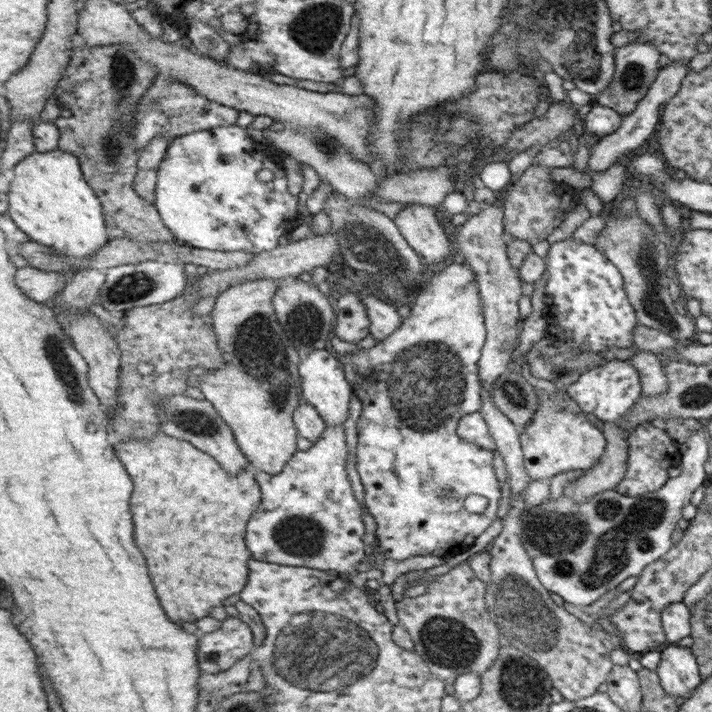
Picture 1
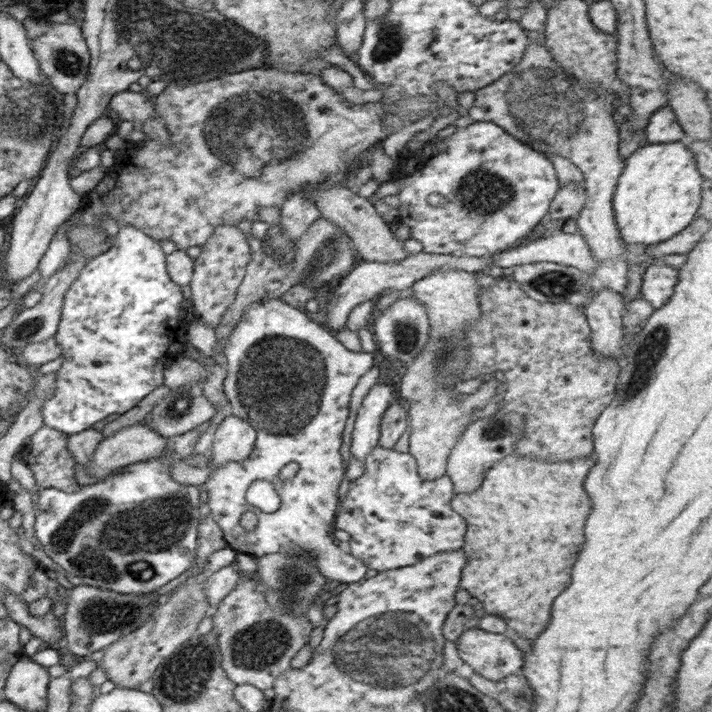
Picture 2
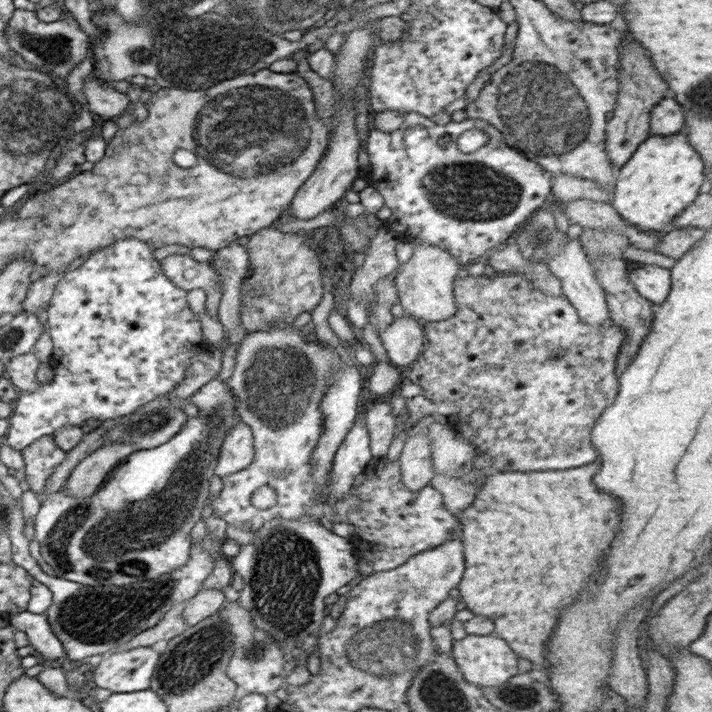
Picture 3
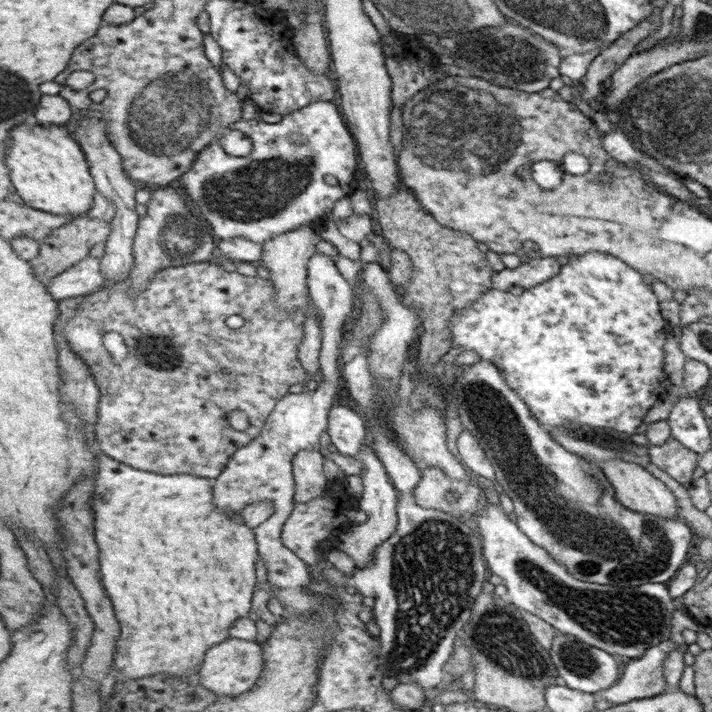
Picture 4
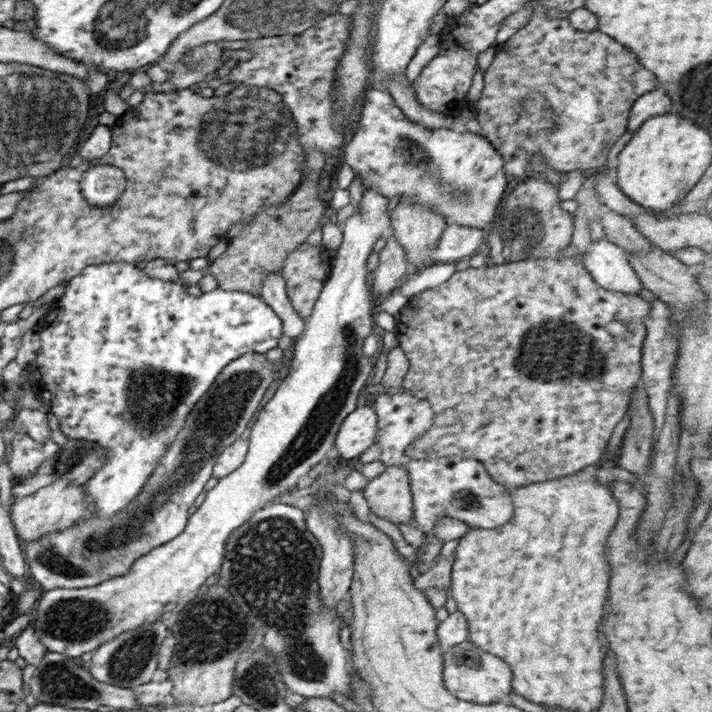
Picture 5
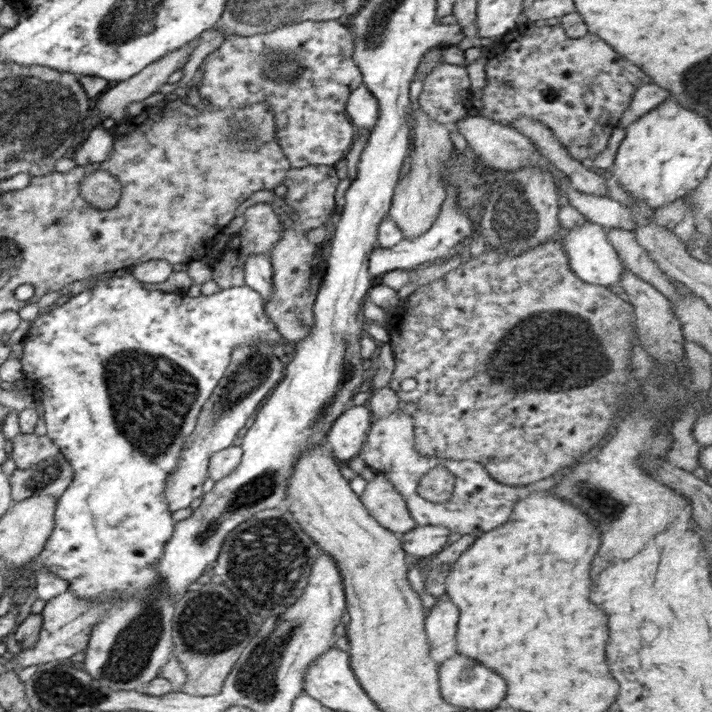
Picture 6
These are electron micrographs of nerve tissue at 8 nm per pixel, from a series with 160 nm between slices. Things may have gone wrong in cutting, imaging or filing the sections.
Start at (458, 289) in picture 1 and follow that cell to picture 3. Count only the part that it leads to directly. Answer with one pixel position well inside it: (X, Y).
(279, 382)

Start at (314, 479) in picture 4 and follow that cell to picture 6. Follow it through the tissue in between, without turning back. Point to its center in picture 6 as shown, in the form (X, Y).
(388, 508)

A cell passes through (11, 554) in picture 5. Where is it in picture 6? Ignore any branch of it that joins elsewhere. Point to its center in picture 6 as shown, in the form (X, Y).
(0, 501)

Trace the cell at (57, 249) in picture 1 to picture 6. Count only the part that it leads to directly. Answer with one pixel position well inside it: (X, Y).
(665, 155)

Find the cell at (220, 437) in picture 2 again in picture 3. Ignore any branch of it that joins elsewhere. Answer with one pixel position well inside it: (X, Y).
(237, 453)

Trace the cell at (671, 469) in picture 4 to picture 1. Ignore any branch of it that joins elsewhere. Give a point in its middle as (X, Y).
(650, 452)

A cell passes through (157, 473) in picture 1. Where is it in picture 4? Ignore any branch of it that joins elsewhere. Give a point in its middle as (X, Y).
(178, 572)

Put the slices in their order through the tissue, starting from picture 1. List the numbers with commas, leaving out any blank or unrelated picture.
1, 2, 3, 4, 5, 6

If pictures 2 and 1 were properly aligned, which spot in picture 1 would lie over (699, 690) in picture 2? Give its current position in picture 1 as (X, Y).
(12, 690)

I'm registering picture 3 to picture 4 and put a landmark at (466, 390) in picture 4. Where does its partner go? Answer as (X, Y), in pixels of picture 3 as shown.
(245, 390)

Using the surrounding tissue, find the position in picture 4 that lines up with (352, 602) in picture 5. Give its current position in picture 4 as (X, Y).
(359, 602)

